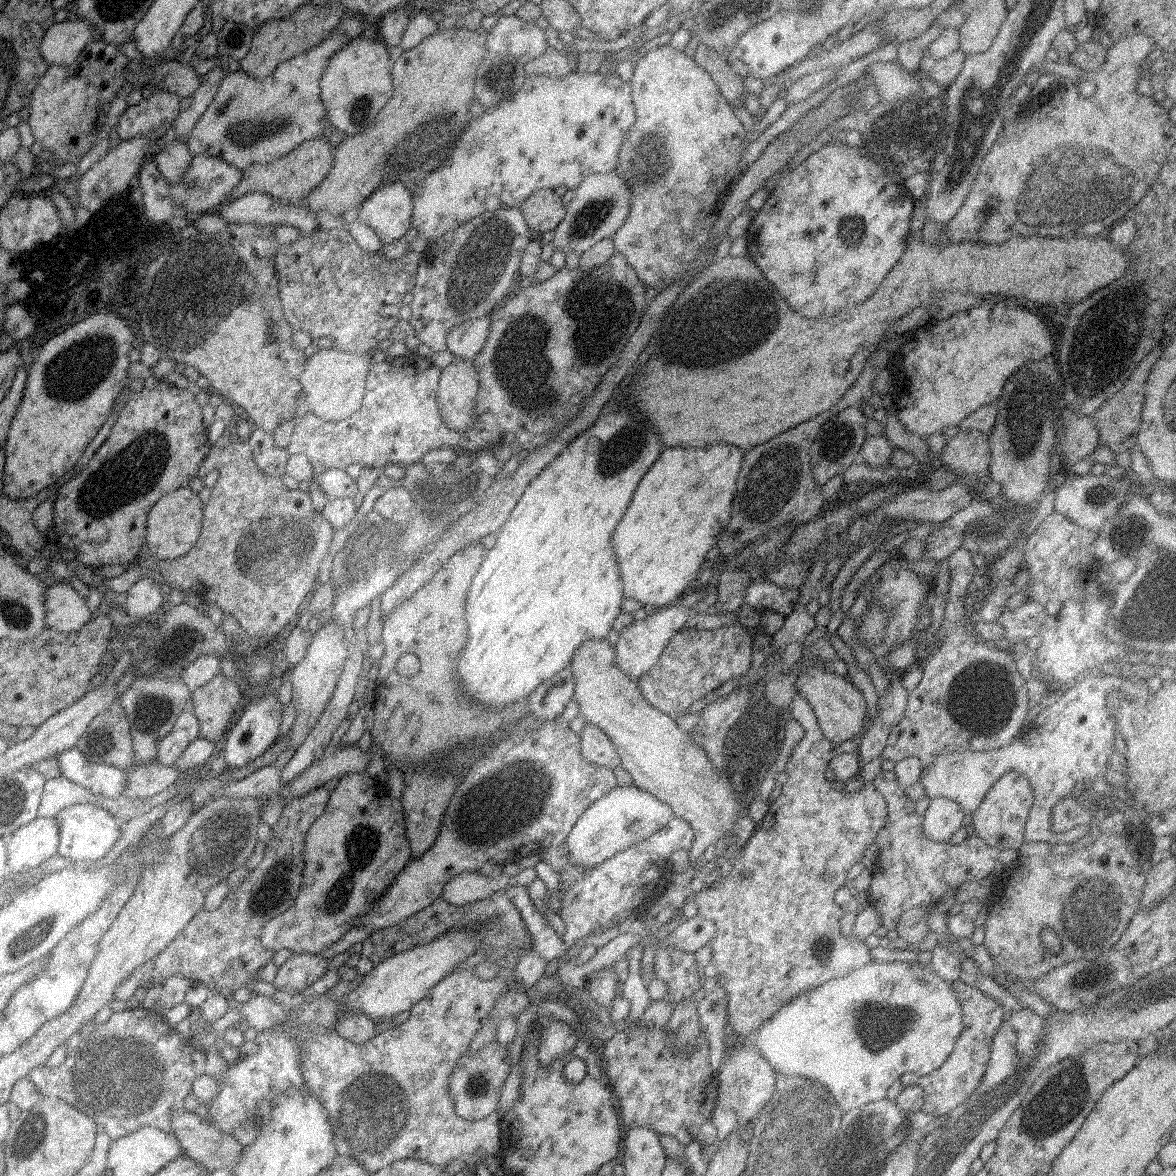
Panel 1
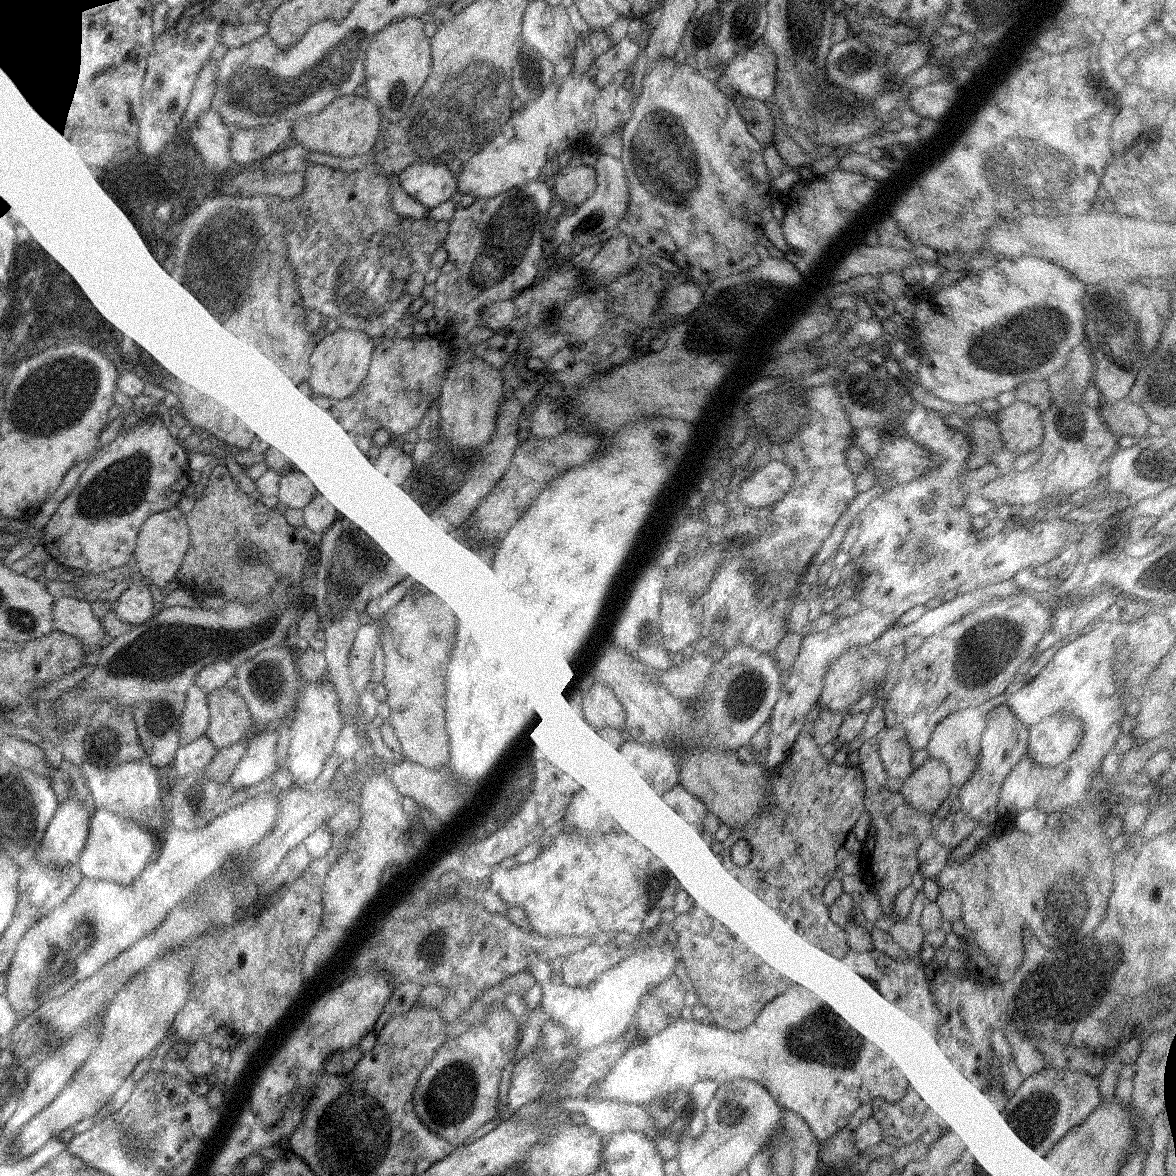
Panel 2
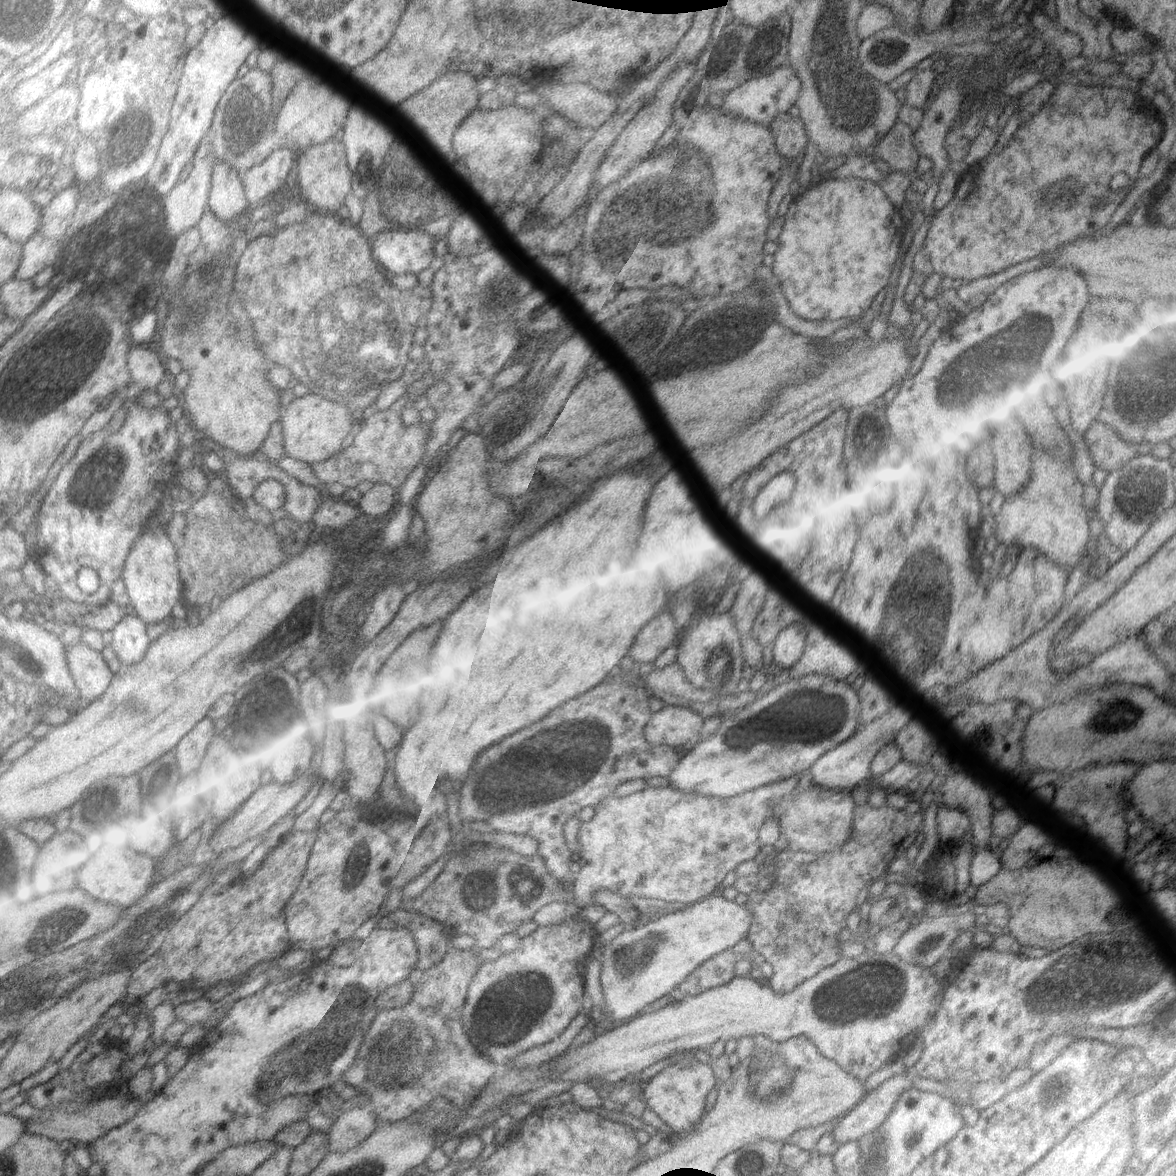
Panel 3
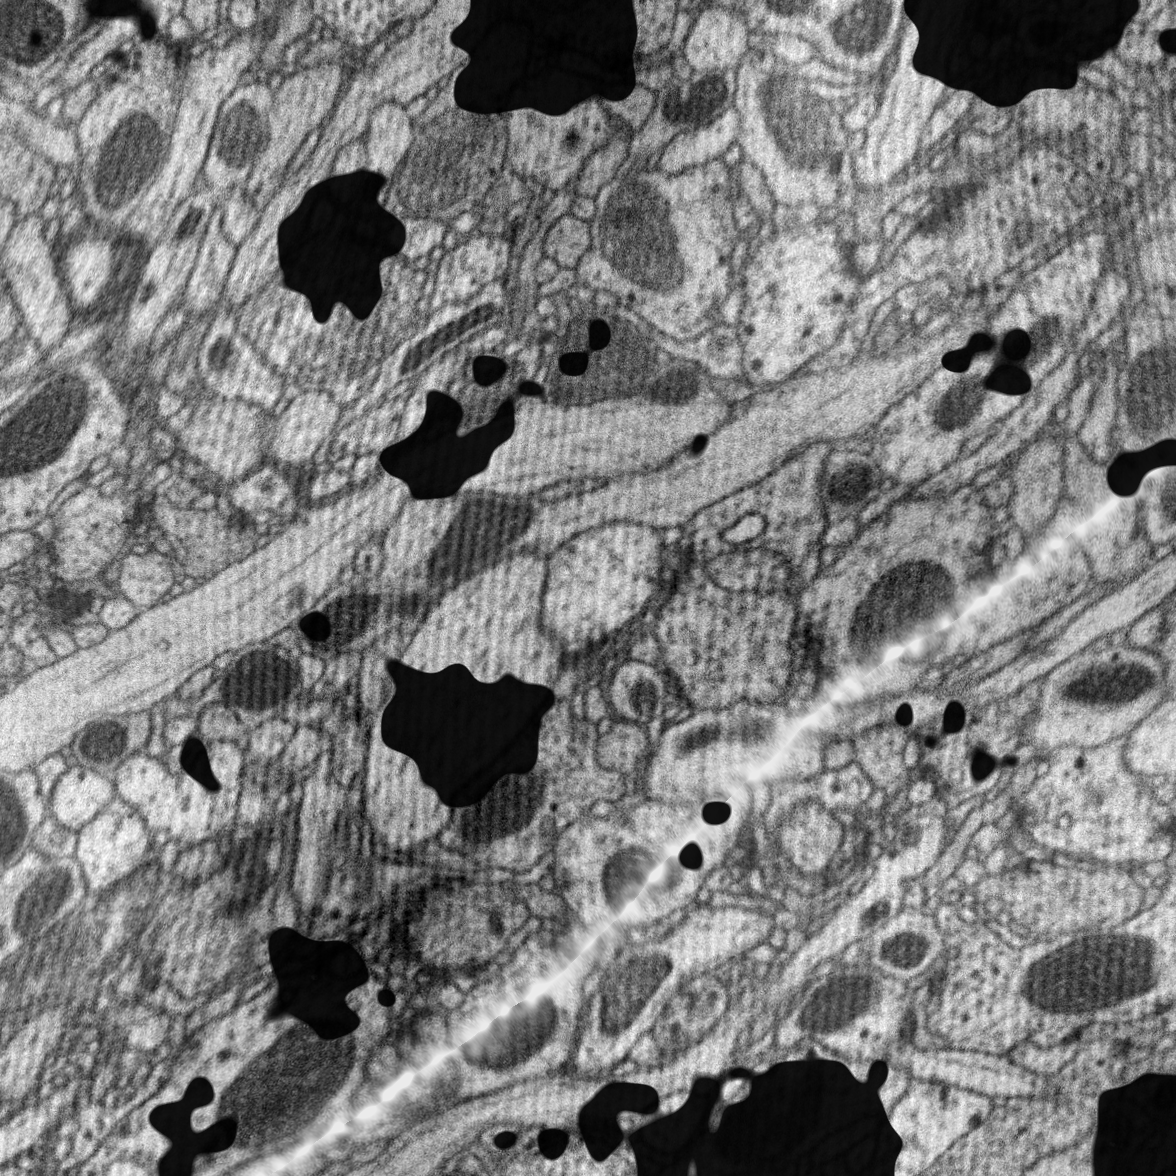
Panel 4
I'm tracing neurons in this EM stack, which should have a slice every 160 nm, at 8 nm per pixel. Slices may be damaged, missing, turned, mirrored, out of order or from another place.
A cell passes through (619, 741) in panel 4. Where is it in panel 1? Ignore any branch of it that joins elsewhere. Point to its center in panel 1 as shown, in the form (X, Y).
(597, 747)

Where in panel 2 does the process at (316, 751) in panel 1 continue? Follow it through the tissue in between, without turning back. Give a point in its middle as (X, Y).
(360, 667)

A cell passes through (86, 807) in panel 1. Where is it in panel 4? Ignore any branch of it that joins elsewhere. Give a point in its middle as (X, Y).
(114, 843)

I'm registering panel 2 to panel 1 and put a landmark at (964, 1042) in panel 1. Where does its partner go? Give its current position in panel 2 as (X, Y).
(950, 1049)

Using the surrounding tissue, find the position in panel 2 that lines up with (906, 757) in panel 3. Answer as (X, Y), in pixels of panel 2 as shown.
(843, 727)

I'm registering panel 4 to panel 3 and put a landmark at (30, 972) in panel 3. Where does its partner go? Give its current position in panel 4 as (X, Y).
(7, 970)

